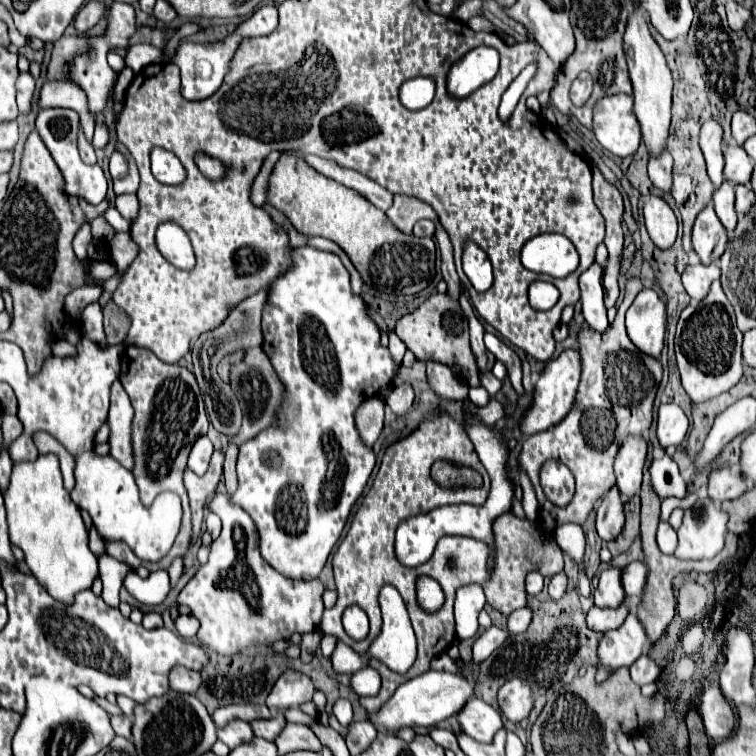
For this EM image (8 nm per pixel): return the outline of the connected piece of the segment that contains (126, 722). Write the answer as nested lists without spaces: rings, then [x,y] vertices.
[[[112,715],[112,727],[114,727],[116,735],[126,737],[126,739],[132,737],[132,721],[128,717],[124,717],[124,715],[120,715],[120,717]]]

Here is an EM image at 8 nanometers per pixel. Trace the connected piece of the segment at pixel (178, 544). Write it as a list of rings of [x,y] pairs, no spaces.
[[[127,347],[122,353],[121,372],[119,380],[122,381],[126,393],[130,395],[132,407],[134,407],[134,423],[132,423],[132,445],[134,445],[134,479],[140,489],[140,501],[148,507],[162,491],[174,491],[182,499],[184,517],[180,533],[166,557],[160,561],[142,561],[123,541],[106,541],[106,551],[110,557],[124,561],[132,567],[148,567],[150,571],[156,569],[168,569],[170,563],[178,555],[186,555],[186,551],[192,545],[192,523],[190,523],[190,507],[188,507],[188,493],[184,489],[184,469],[188,461],[188,453],[194,445],[194,441],[208,431],[208,415],[204,409],[204,399],[198,387],[198,381],[192,371],[186,367],[168,365],[160,361],[150,349],[140,347]]]

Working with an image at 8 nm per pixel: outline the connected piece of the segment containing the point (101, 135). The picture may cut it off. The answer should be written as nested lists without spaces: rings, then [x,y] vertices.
[[[98,121],[98,123],[96,123],[94,137],[92,137],[92,147],[94,147],[94,149],[104,149],[104,147],[108,145],[108,141],[110,141],[110,131],[108,131],[106,123]]]

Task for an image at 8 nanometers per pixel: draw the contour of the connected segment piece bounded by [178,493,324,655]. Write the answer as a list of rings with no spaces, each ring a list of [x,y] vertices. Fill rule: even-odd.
[[[216,493],[210,499],[208,509],[222,519],[222,533],[210,547],[208,563],[196,571],[196,575],[188,581],[188,585],[178,595],[178,603],[190,607],[192,615],[198,617],[202,623],[198,631],[200,645],[214,649],[222,655],[234,655],[242,647],[248,647],[248,643],[270,645],[276,639],[284,639],[284,637],[290,639],[290,635],[294,633],[304,635],[318,629],[318,623],[322,617],[322,593],[324,593],[322,581],[320,579],[294,581],[280,575],[276,569],[272,569],[260,555],[254,521],[248,517],[244,509],[240,509],[240,505],[232,503],[228,495]]]

